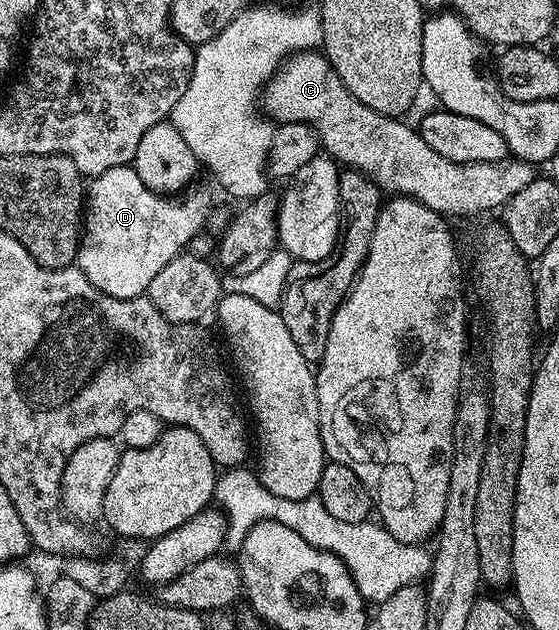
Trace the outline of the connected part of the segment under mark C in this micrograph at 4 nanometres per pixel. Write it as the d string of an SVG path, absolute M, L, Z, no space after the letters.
M310 48L299 49L297 54L291 54L275 69L274 74L267 81L260 94L261 105L266 105L265 113L275 123L305 122L313 128L321 149L343 167L359 170L367 174L378 189L390 196L415 198L420 204L432 208L432 212L443 216L455 214L460 218L464 214L486 214L489 210L497 211L505 207L516 192L528 188L536 177L536 166L533 162L519 162L507 160L505 162L453 162L440 152L436 152L428 144L424 144L421 133L410 126L405 126L398 118L388 118L384 114L377 114L372 108L360 104L352 92L336 76L332 64L325 54L315 52Z

